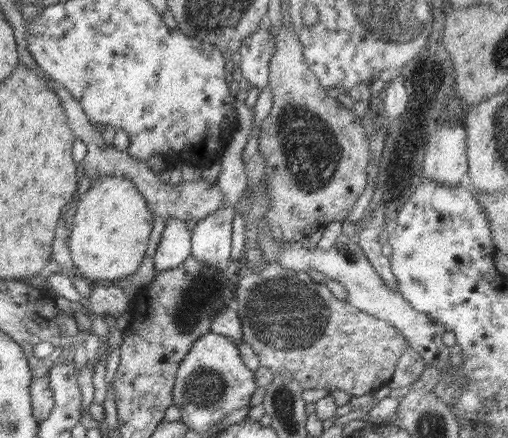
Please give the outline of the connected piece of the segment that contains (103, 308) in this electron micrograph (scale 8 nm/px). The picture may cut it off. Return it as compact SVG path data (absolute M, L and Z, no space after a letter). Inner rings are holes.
M116 285L93 286L87 300L91 301L89 309L103 319L105 315L112 315L116 319L123 317L123 314L129 311L129 305L132 304L132 299L125 296L123 290Z

